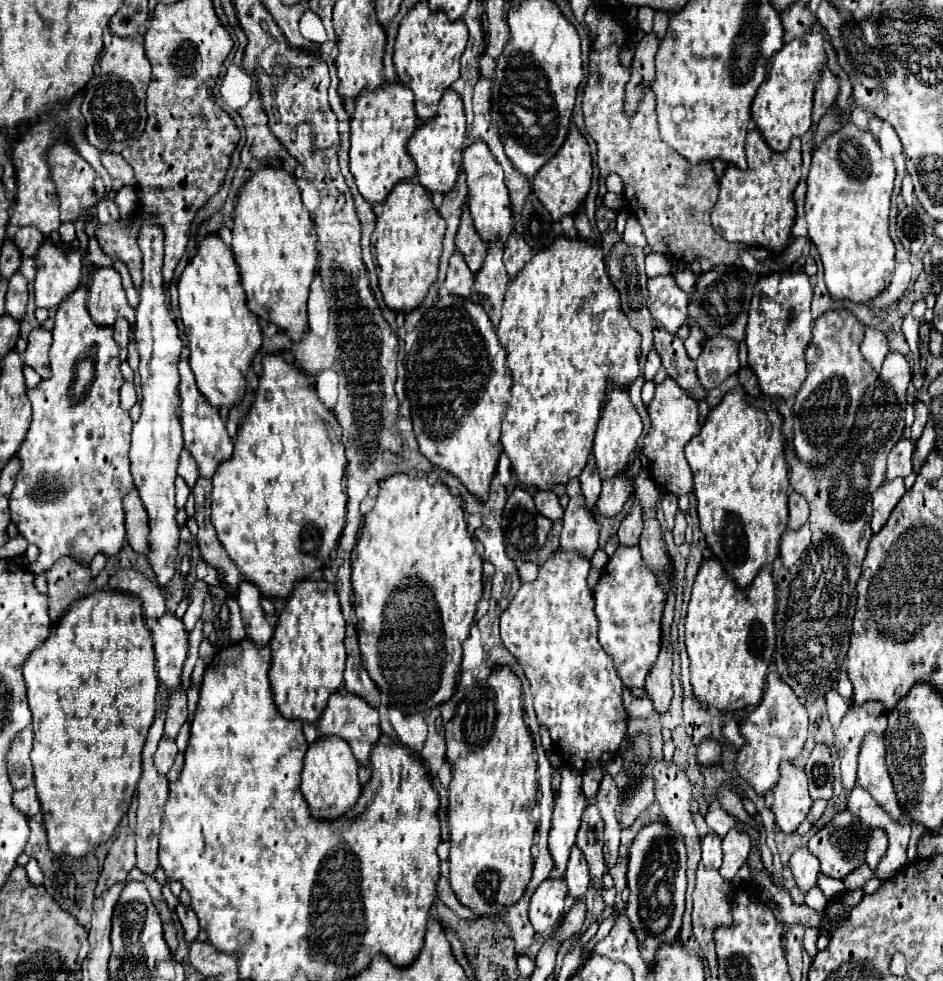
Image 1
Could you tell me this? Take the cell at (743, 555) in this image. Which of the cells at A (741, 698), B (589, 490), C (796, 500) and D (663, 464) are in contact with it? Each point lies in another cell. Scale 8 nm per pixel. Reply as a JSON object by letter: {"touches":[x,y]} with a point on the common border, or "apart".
{"A":{"touches":[732,579]},"B":"apart","C":{"touches":[788,511]},"D":{"touches":[686,457]}}

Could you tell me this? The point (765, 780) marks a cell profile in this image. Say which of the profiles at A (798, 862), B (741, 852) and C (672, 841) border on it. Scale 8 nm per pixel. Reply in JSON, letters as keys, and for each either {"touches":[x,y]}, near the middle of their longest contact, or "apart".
{"A":"apart","B":"apart","C":"apart"}

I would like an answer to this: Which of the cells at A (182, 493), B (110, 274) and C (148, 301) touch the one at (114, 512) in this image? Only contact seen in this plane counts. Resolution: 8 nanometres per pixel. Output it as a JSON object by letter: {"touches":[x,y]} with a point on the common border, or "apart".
{"A":"apart","B":{"touches":[89,314]},"C":{"touches":[129,457]}}

